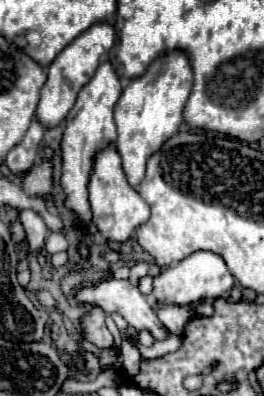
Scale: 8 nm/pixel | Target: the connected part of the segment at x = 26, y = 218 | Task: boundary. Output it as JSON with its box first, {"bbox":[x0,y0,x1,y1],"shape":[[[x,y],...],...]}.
{"bbox":[21,211,47,251],"shape":[[[23,211],[21,213],[21,223],[25,227],[27,233],[27,243],[29,243],[29,251],[39,251],[45,245],[45,237],[47,237],[47,225],[43,223],[43,219],[35,213],[35,211]]]}

